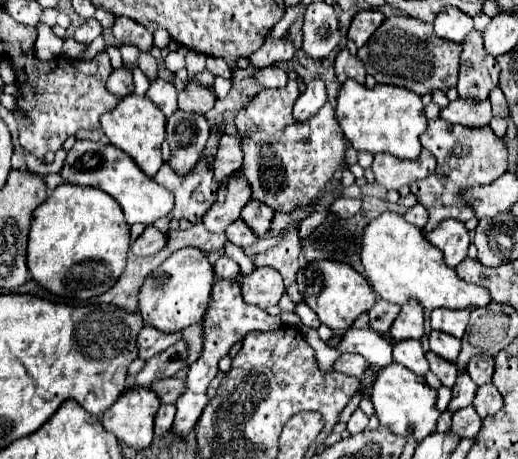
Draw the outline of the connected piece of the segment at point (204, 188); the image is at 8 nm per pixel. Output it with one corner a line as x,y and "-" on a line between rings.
210,130
210,140
208,140
208,144
206,144
206,148
204,148
204,152
202,152
202,156
200,156
200,160
198,160
198,166
196,166
194,172
190,172
188,176
178,176
176,172
170,170
168,164
164,164
164,166
158,170
158,174
152,176
154,182
158,182
160,186
164,186
166,190
170,190
170,192
174,194
174,208
170,210
168,218
188,220
188,222
192,222
192,224
198,224
198,222
202,220
202,214
214,204
216,192
218,192
218,188
220,188
220,182
214,180
214,174
212,174
212,170
208,168
208,156
214,156
214,152
216,152
214,148
218,146
220,134
222,134
220,130

